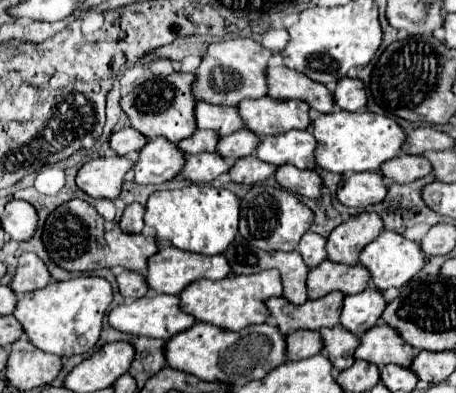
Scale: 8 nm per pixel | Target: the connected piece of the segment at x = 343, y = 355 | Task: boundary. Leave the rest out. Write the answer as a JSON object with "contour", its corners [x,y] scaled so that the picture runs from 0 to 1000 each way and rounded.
{"contour":[[[737,827],[732,837],[702,837],[702,847],[711,863],[711,893],[719,898],[728,929],[741,944],[763,939],[776,924],[776,893],[789,863],[750,827]]]}

